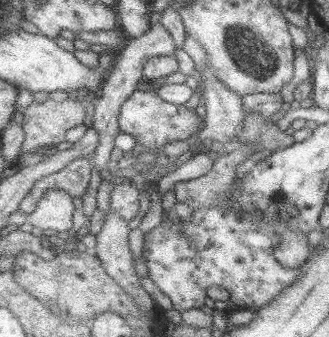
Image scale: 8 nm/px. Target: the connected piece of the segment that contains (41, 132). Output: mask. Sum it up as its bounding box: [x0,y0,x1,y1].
[23,99,89,155]

